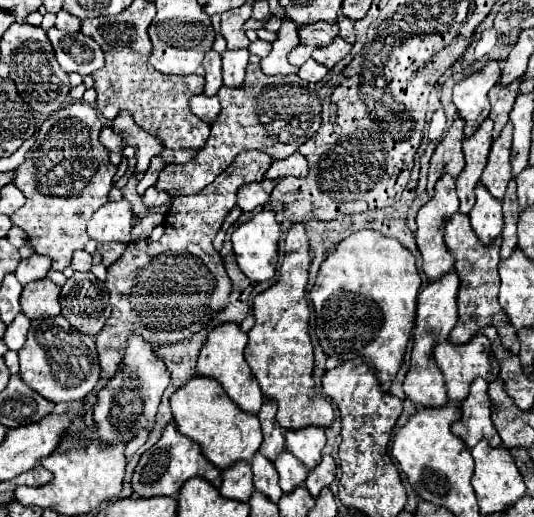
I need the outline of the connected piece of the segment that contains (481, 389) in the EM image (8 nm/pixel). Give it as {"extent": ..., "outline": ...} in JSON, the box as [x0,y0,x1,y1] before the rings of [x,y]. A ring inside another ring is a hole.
{"extent":[451,378,501,448],"outline":[[[475,378],[469,396],[461,402],[461,418],[451,424],[451,432],[459,436],[467,448],[473,448],[481,438],[487,438],[491,446],[501,446],[501,438],[491,422],[491,402],[487,396],[487,382]]]}

